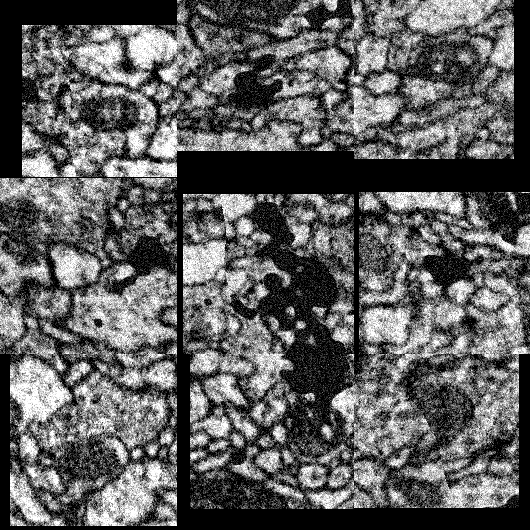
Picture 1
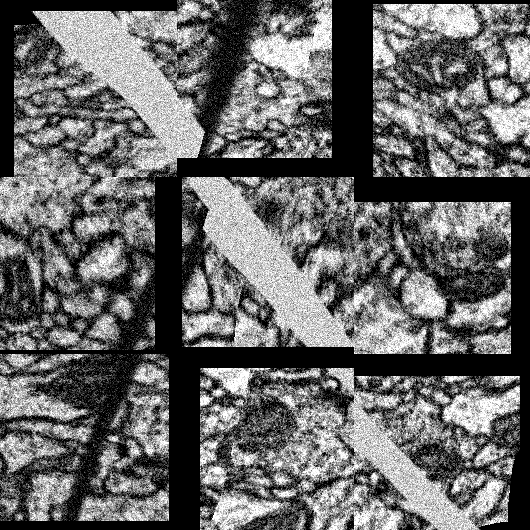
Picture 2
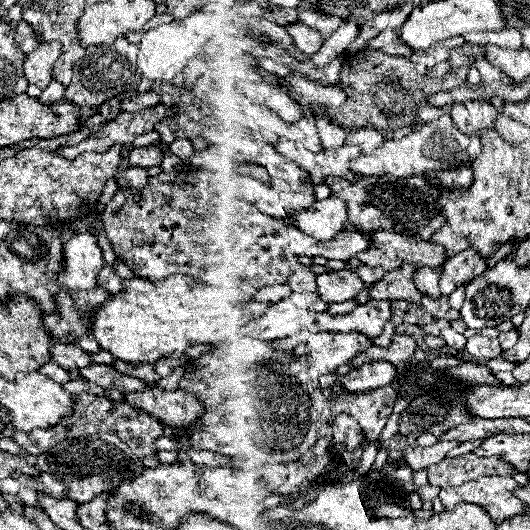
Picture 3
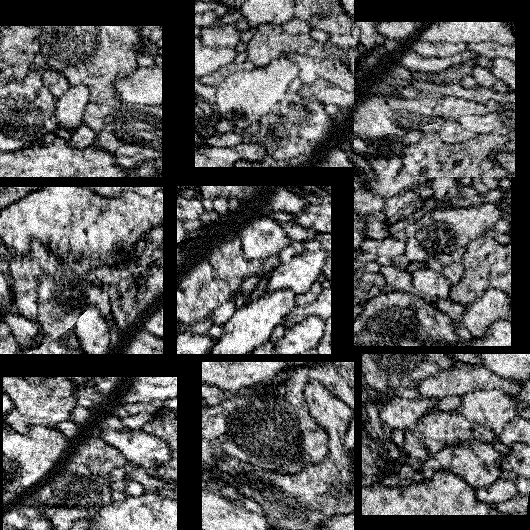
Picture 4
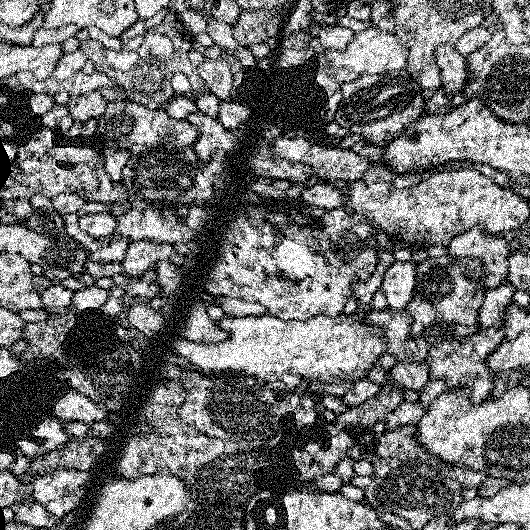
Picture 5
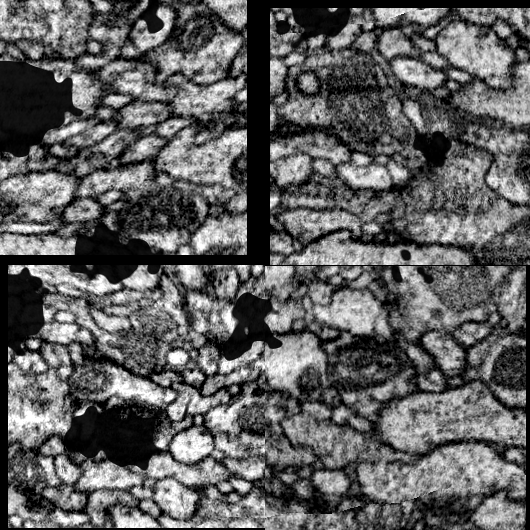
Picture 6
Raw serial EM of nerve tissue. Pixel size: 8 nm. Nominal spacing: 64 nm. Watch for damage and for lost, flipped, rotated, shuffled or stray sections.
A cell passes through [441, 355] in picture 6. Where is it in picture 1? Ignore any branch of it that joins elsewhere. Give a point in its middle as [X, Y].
[371, 52]

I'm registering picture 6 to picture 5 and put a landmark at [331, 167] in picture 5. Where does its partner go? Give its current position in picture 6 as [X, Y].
[340, 443]

